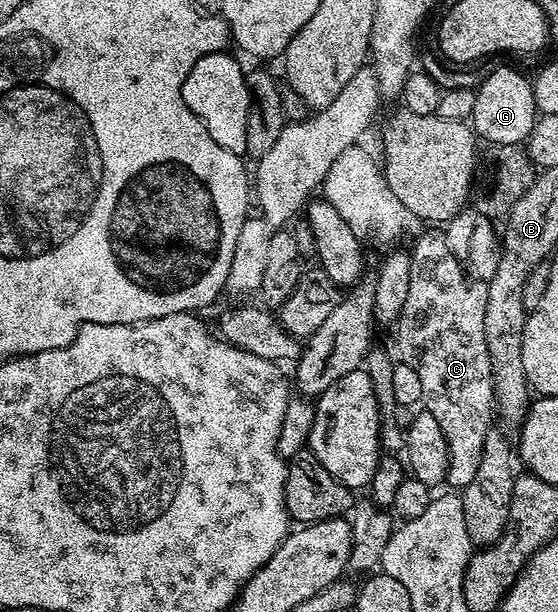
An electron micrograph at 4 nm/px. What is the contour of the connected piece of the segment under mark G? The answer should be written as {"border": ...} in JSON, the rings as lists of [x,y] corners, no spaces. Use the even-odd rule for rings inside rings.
{"border":[[[495,69],[475,89],[473,115],[469,119],[476,134],[492,146],[501,144],[523,145],[533,131],[537,120],[532,82],[515,69]]]}

